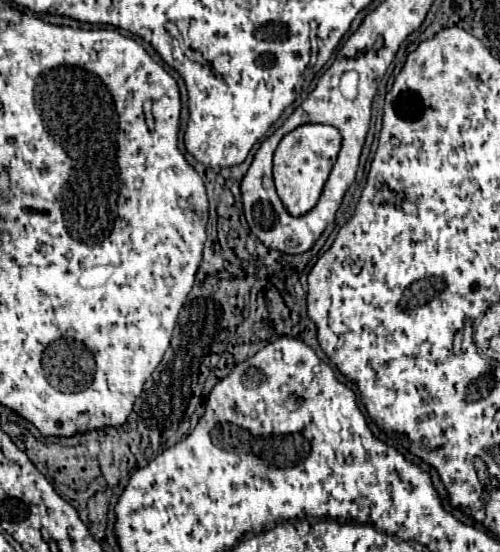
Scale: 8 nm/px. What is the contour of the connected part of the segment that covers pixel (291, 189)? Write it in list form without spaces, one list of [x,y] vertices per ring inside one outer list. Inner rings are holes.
[[[303,124],[289,132],[277,146],[273,156],[273,178],[277,194],[291,216],[303,216],[315,208],[323,184],[337,160],[341,148],[341,134],[337,128],[327,124]]]

